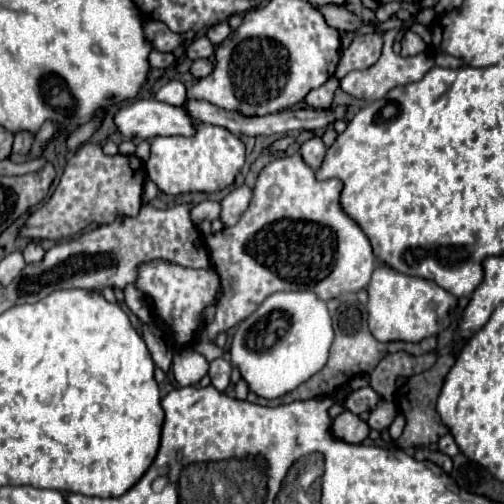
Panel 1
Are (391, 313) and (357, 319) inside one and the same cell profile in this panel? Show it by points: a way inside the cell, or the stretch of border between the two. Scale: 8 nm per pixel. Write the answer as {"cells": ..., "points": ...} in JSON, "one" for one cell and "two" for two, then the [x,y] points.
{"cells":"two","points":[[365,304],[368,312],[369,330],[371,331],[371,334],[379,342],[420,342],[425,338],[435,336]]}

